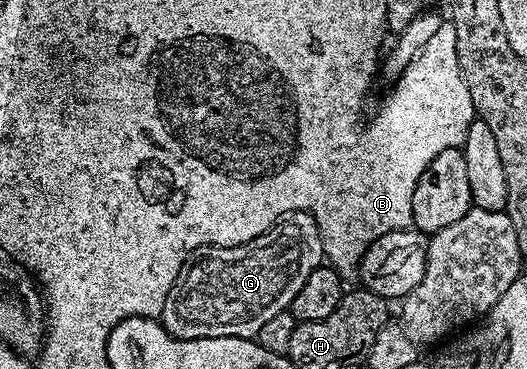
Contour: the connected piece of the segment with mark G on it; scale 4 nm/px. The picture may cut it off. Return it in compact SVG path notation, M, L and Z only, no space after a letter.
M294 211L284 219L270 224L257 237L246 239L242 245L206 245L198 248L192 263L186 264L171 287L161 308L160 323L179 341L208 337L239 337L253 339L260 327L275 314L288 310L299 287L307 283L307 275L323 263L327 250L312 213Z

